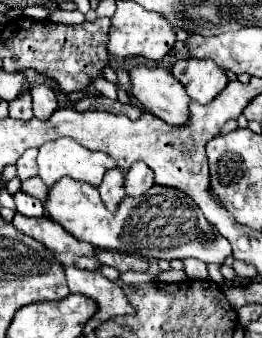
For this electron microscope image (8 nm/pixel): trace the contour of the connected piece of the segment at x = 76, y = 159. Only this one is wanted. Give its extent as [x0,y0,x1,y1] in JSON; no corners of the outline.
[38,137,118,187]

